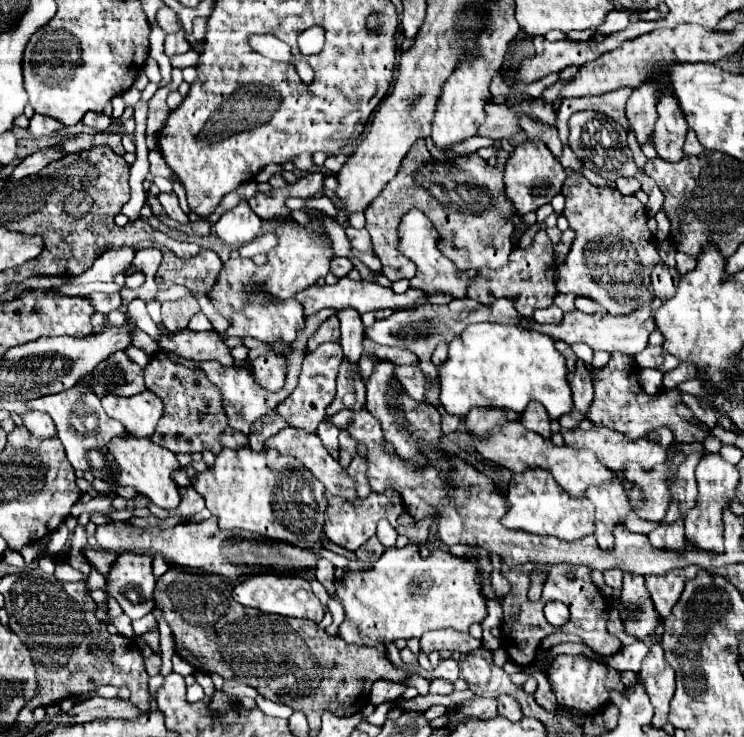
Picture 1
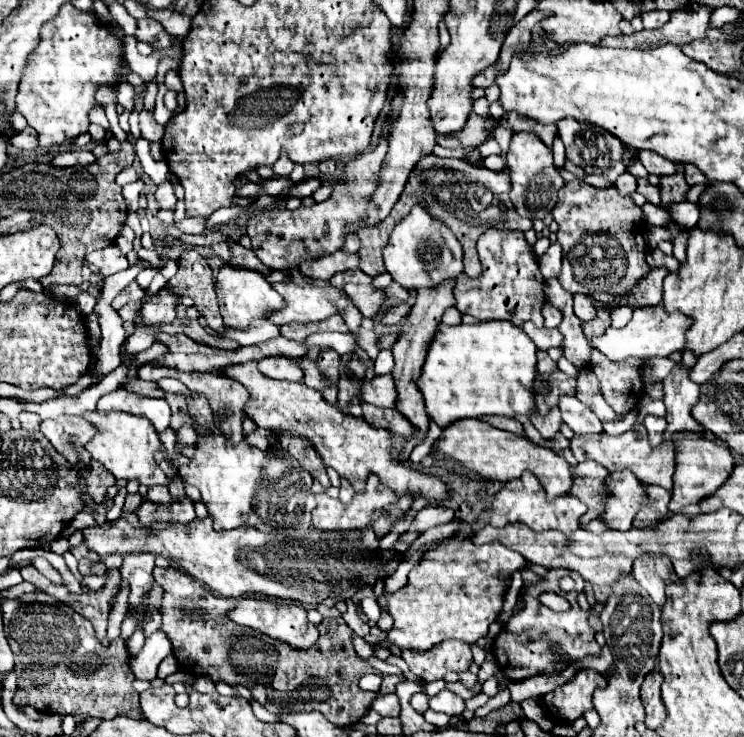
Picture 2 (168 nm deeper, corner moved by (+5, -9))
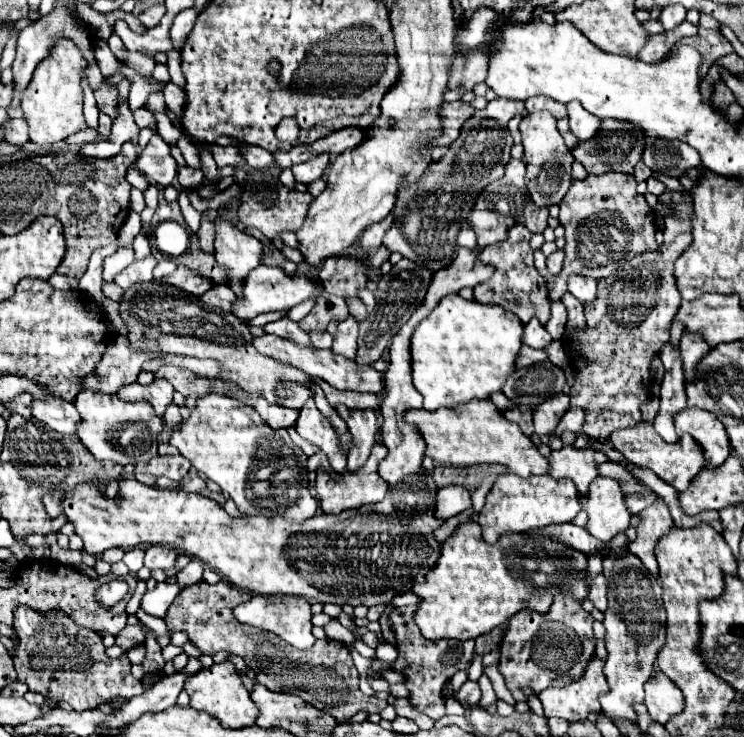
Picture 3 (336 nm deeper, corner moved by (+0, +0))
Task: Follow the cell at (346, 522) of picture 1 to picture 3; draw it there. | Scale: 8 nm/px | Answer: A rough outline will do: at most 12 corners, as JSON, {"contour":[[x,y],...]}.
{"contour":[[377,443],[365,467],[341,481],[317,469],[315,489],[323,513],[339,515],[385,497]]}

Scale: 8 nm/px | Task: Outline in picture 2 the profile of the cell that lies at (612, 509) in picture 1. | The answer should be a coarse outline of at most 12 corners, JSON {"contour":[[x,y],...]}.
{"contour":[[596,462],[572,466],[570,494],[588,510],[580,524],[588,524],[602,512],[604,480],[608,470]]}

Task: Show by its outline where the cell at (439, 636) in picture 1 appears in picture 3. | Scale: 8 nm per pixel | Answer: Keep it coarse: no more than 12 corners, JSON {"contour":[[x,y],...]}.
{"contour":[[413,605],[389,615],[411,703],[445,715],[441,687],[465,669],[475,641],[421,637]]}

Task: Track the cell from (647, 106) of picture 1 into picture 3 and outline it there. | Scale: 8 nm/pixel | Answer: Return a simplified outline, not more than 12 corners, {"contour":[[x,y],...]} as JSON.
{"contour":[[661,139],[647,145],[651,171],[681,177],[701,163],[691,145]]}

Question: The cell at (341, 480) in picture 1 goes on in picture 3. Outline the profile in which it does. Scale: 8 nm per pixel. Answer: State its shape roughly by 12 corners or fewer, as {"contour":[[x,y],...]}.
{"contour":[[309,399],[299,409],[295,431],[327,455],[337,473],[347,457],[337,449],[329,421]]}

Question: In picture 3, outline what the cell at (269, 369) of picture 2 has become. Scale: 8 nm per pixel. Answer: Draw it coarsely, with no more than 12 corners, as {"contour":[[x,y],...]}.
{"contour":[[277,335],[255,337],[267,357],[337,389],[379,393],[383,373],[331,349],[311,351]]}

